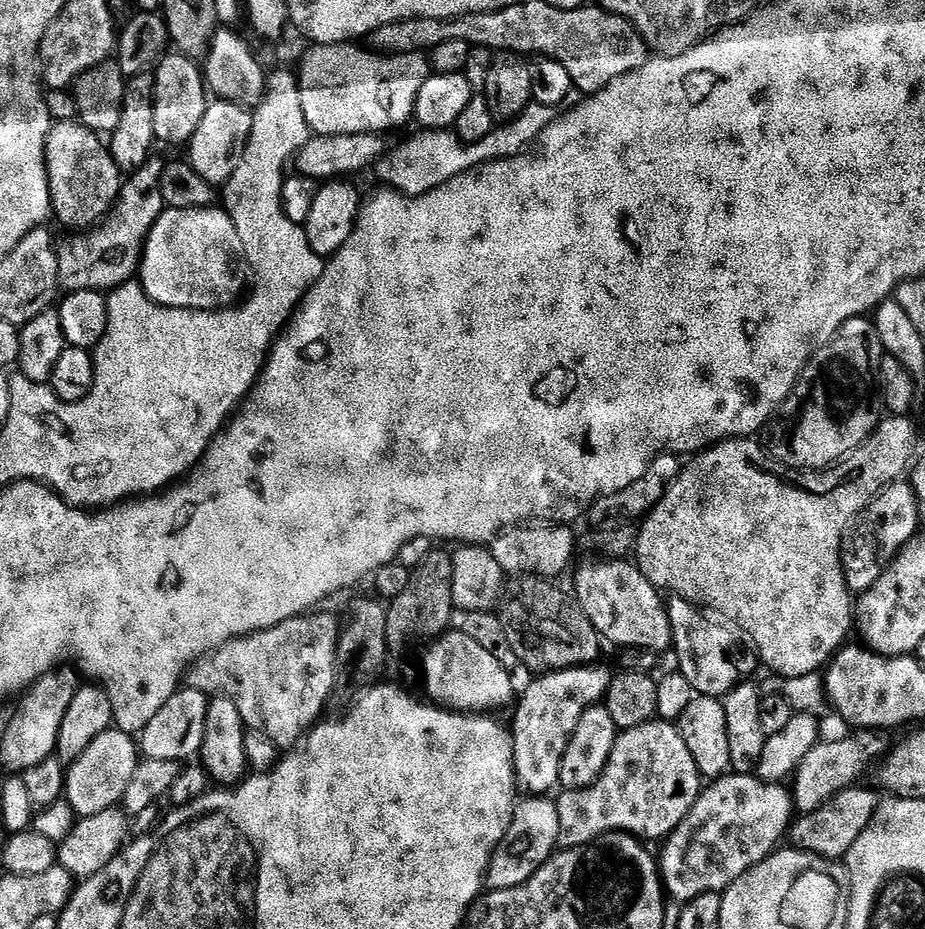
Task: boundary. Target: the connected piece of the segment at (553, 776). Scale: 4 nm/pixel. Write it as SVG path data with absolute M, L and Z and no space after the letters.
M577 666L565 668L561 672L545 671L535 677L536 681L524 692L524 697L515 705L516 721L510 726L512 737L512 757L516 767L516 782L521 793L532 798L544 798L548 791L554 789L560 782L562 770L562 756L566 754L566 748L570 738L574 734L574 726L578 726L578 718L588 708L597 707L607 697L608 687L612 685L613 673L604 668L592 668L596 666Z

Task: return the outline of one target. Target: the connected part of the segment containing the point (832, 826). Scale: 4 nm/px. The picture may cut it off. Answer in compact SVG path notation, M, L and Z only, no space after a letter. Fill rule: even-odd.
M853 786L837 792L831 799L825 801L821 808L803 813L791 825L791 847L821 856L824 860L843 861L847 852L854 846L854 842L857 842L858 836L866 830L878 805L878 797L876 798L870 789L860 787Z

